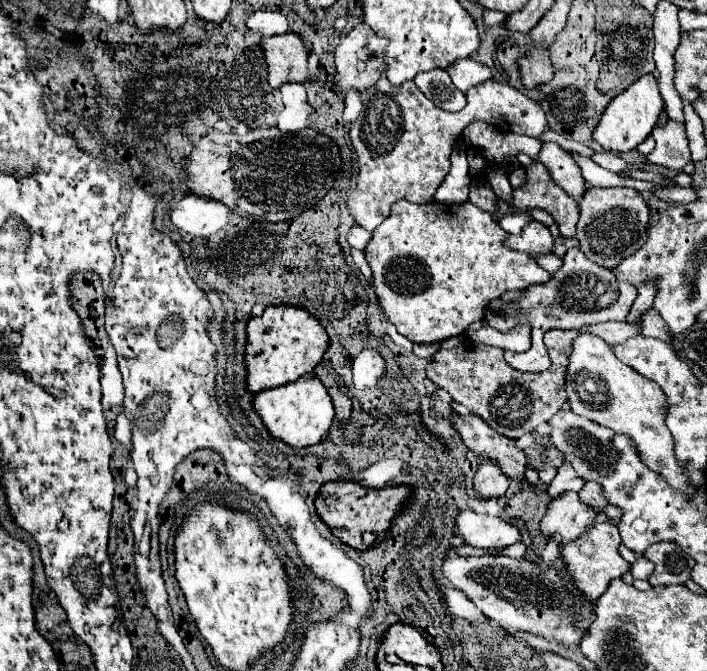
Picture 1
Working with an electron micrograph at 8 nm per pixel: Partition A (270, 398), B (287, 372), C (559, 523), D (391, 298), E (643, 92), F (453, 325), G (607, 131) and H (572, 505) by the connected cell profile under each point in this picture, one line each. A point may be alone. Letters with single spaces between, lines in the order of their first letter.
A
B
C H
D F
E G

